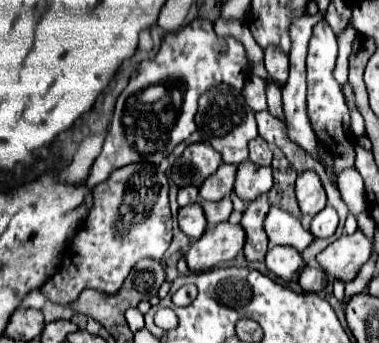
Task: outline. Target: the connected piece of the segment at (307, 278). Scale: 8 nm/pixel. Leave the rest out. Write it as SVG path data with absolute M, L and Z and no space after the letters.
M304 267L304 271L300 273L300 281L304 291L322 291L328 285L328 277L326 273L320 271L320 267Z

